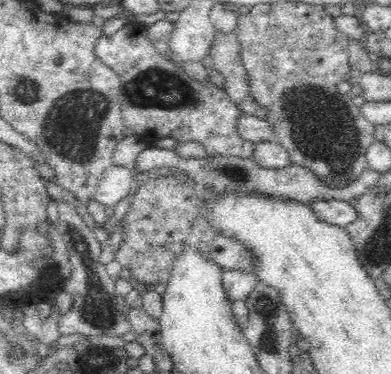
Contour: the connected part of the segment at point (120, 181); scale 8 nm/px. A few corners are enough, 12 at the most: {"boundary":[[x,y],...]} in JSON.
{"boundary":[[123,166],[105,170],[93,198],[115,208],[134,180]]}

